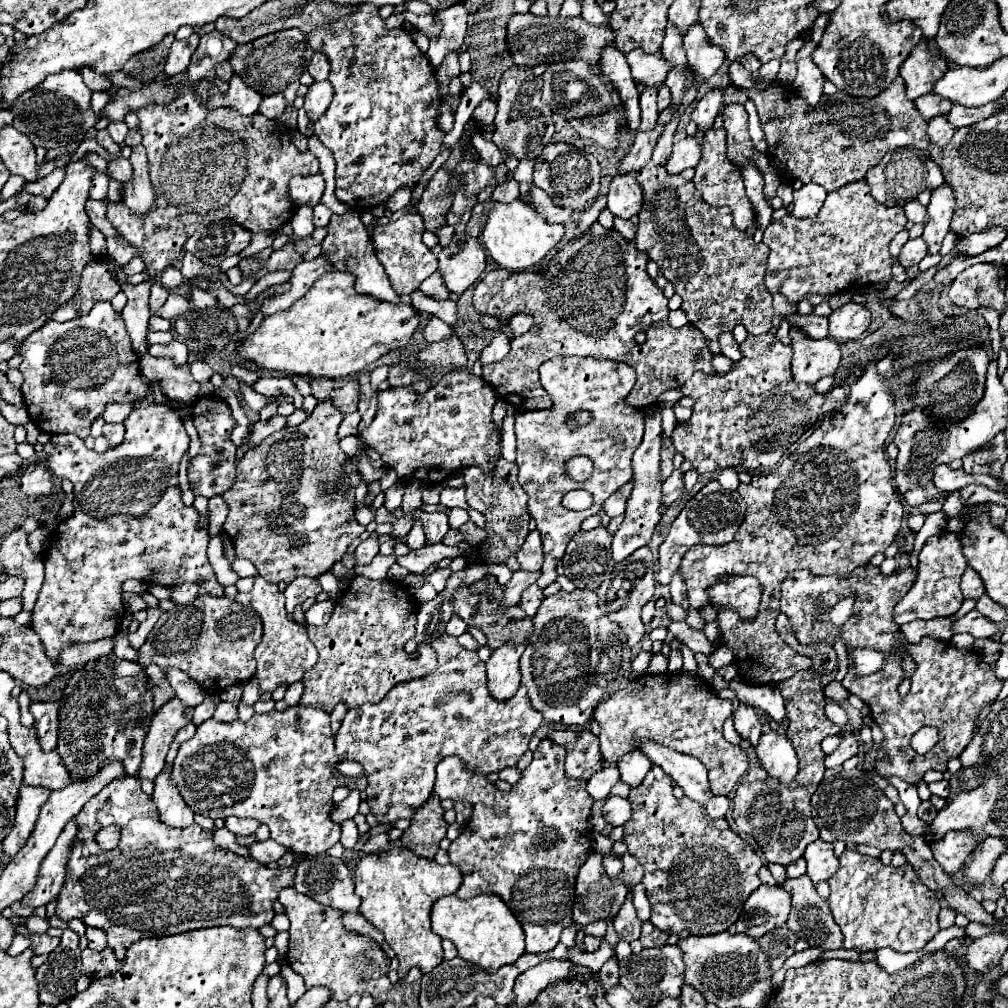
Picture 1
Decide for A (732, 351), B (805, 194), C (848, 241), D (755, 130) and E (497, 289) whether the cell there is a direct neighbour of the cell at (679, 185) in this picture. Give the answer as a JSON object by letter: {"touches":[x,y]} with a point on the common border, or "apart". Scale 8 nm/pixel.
{"A":{"touches":[723,332]},"B":"apart","C":{"touches":[765,268]},"D":"apart","E":{"touches":[641,250]}}

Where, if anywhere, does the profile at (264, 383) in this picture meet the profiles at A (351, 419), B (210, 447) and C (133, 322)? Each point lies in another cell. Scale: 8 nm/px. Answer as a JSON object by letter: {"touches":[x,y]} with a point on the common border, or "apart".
{"A":"apart","B":"apart","C":"apart"}

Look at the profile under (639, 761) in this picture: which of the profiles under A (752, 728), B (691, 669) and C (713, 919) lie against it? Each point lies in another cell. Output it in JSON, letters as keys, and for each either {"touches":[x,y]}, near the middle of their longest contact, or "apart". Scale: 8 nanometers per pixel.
{"A":"apart","B":"apart","C":{"touches":[643,779]}}

